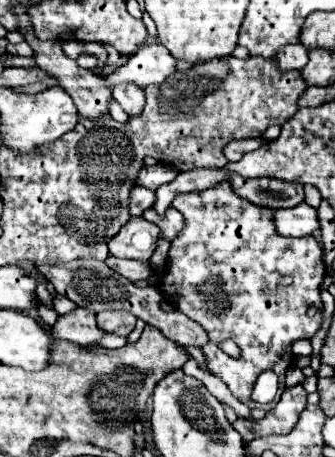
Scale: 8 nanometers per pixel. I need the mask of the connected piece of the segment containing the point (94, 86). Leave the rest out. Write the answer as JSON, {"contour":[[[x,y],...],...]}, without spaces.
{"contour":[[[25,28],[25,32],[21,32],[21,34],[25,36],[27,44],[33,48],[33,52],[37,56],[37,66],[45,74],[55,78],[61,88],[65,88],[65,92],[73,98],[73,102],[75,102],[75,106],[77,106],[77,110],[83,118],[97,118],[97,114],[109,114],[107,102],[111,100],[111,90],[105,88],[107,82],[105,82],[103,76],[99,76],[91,70],[85,70],[75,60],[67,58],[61,50],[61,42],[41,42],[41,40],[33,38],[33,30],[29,30],[29,28]]]}

